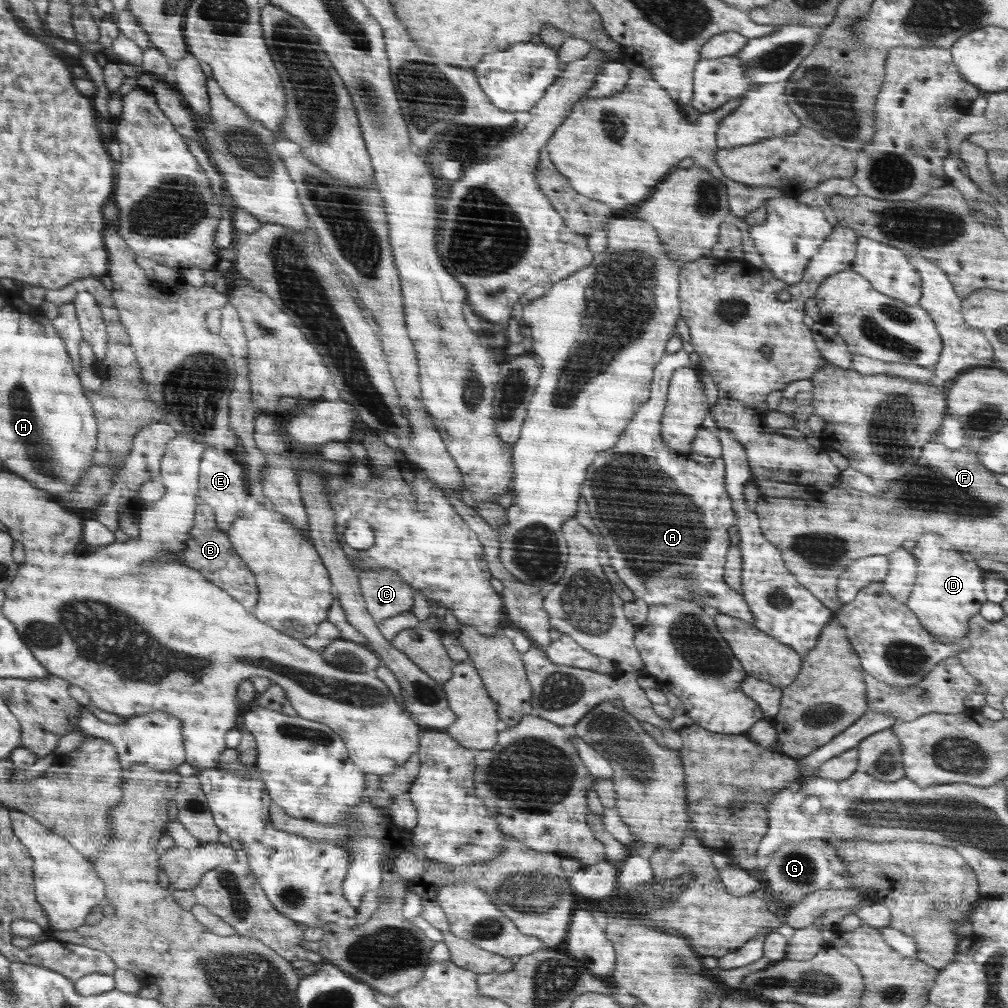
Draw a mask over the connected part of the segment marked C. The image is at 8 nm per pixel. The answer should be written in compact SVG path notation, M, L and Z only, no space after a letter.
M372 569L359 574L359 586L367 612L377 624L414 606L413 591L393 570Z

